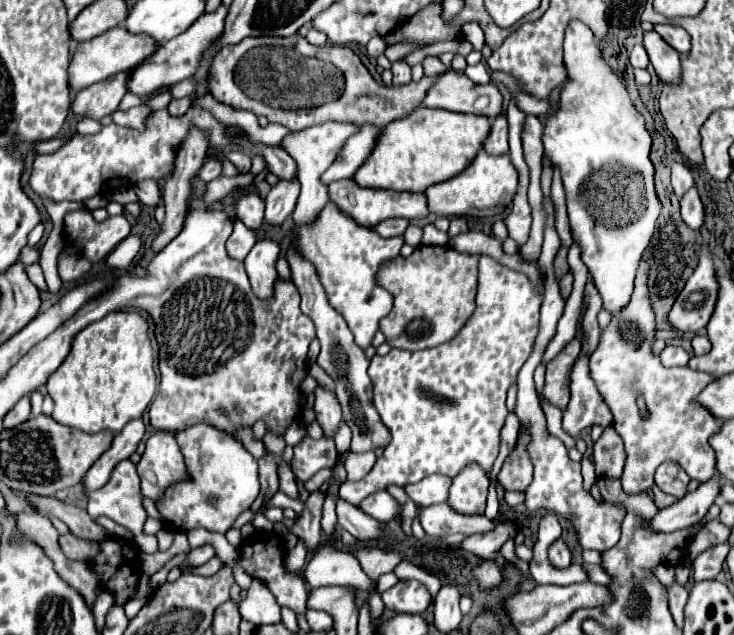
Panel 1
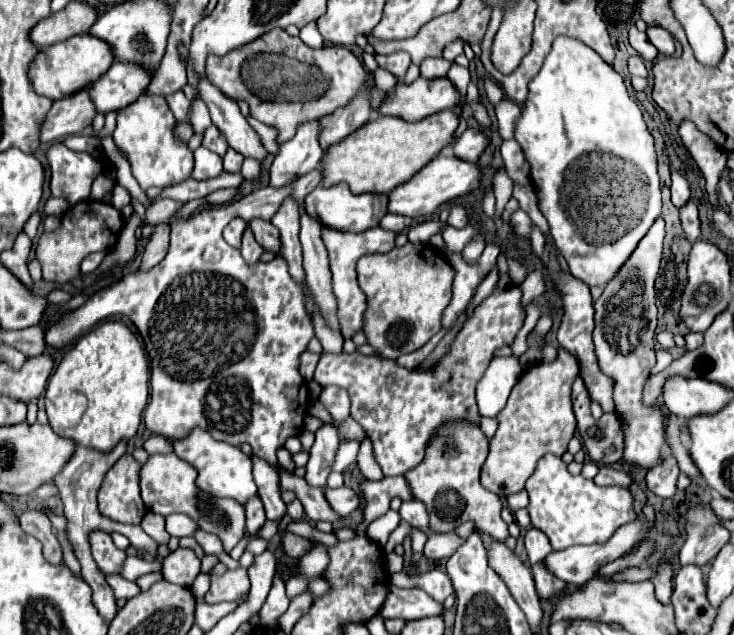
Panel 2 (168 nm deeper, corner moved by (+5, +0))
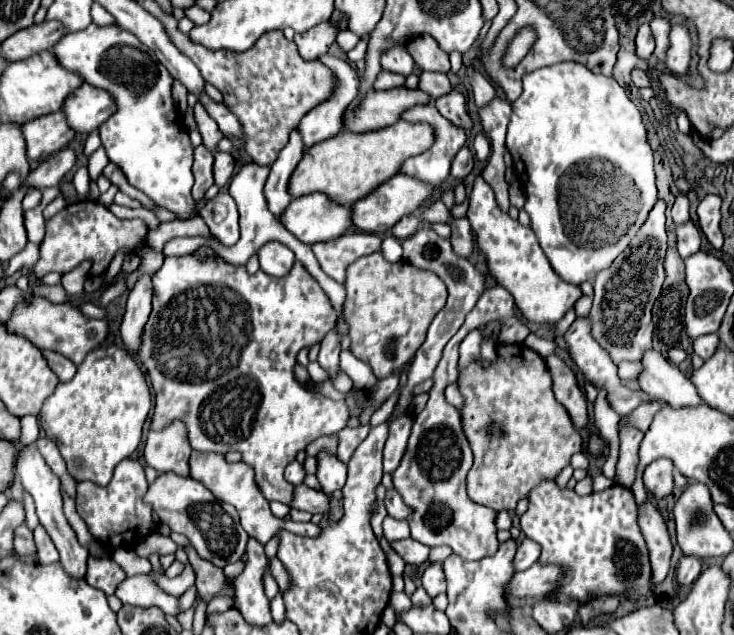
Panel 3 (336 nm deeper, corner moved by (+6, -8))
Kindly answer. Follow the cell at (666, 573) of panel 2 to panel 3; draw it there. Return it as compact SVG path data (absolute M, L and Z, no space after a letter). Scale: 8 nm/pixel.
M645 501L637 507L637 519L639 527L645 535L647 547L649 547L649 557L651 557L651 567L653 567L653 583L661 583L667 573L669 573L669 563L671 563L671 541L667 533L665 519L657 511L657 507L651 501Z

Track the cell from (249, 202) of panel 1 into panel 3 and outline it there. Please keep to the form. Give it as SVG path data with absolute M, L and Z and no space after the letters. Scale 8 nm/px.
M277 241L263 245L257 255L259 255L261 269L273 277L285 277L295 263L293 251Z

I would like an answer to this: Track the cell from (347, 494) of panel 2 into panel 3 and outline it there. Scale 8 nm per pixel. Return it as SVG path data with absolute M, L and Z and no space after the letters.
M295 485L291 509L301 509L309 513L327 513L329 511L329 497L323 491L315 491L307 485Z

